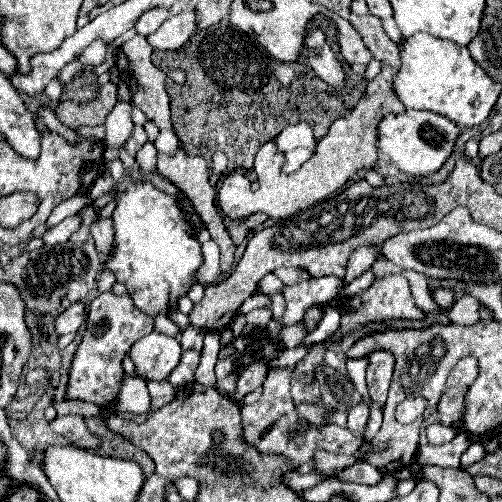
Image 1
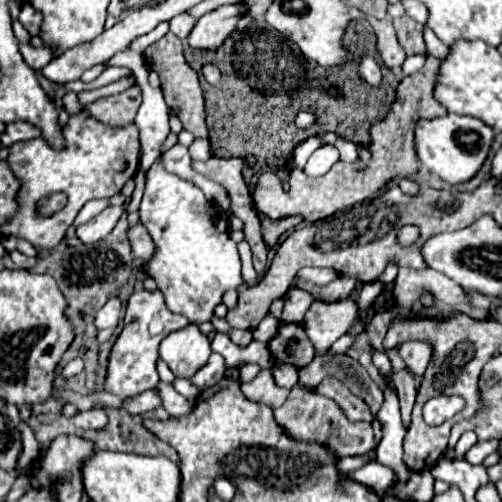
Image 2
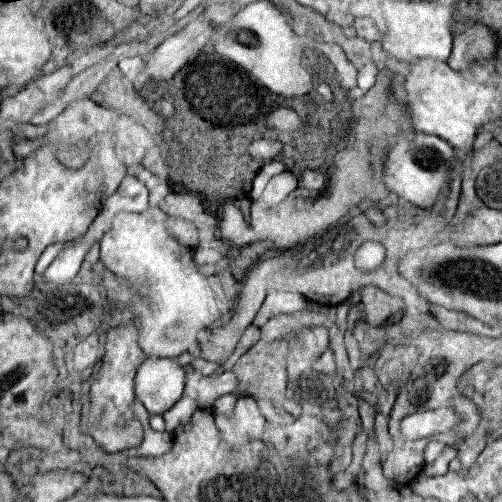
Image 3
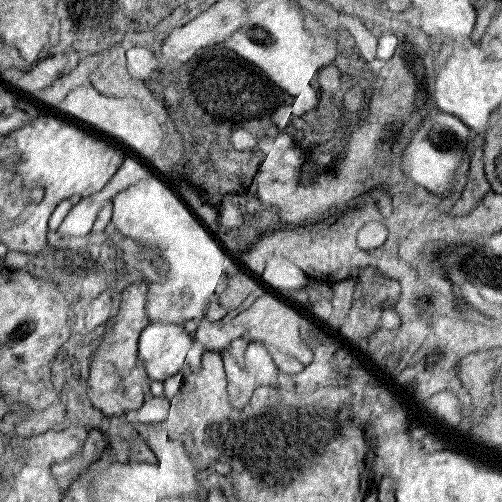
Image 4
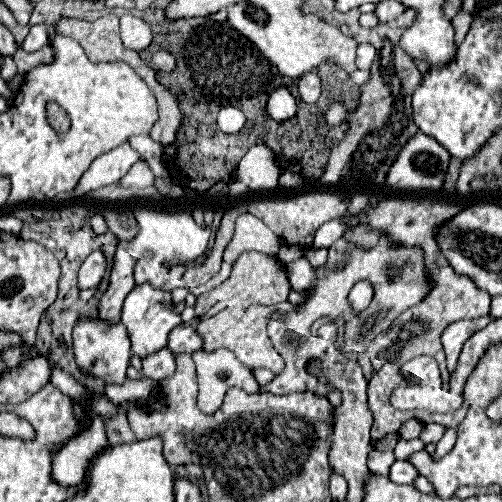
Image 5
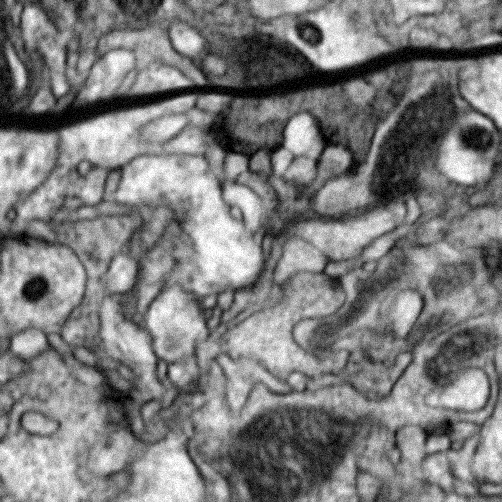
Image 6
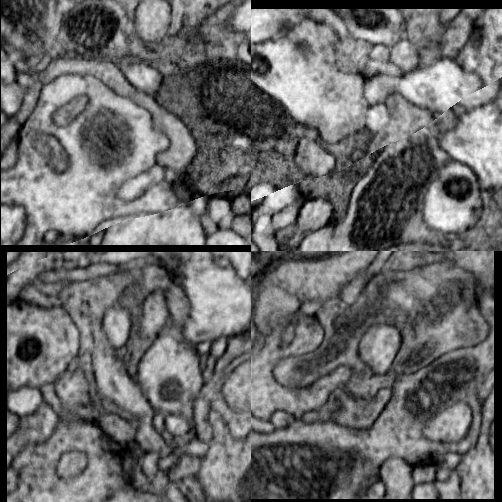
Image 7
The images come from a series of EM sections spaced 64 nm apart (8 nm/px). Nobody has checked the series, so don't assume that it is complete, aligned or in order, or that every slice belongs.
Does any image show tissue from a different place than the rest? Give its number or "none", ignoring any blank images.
none

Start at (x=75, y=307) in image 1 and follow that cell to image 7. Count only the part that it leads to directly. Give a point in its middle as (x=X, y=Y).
(x=117, y=321)

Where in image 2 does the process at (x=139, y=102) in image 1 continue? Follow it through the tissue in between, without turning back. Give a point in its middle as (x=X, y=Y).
(x=182, y=87)

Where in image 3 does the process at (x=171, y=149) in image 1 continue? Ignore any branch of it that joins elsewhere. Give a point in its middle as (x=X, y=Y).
(x=157, y=196)

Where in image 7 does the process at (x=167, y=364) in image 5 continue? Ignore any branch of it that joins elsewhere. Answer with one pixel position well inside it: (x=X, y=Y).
(x=178, y=426)

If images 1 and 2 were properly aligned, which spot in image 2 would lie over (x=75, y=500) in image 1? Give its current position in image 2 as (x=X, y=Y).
(x=102, y=499)

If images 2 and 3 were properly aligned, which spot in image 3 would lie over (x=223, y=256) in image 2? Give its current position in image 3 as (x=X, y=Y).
(x=189, y=289)

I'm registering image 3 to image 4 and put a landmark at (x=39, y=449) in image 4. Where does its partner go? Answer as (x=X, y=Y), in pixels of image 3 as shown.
(x=45, y=487)

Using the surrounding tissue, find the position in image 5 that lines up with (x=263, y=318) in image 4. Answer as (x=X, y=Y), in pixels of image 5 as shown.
(x=236, y=322)

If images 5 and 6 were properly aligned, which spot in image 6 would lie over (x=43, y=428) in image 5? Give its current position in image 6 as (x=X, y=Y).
(x=69, y=426)

